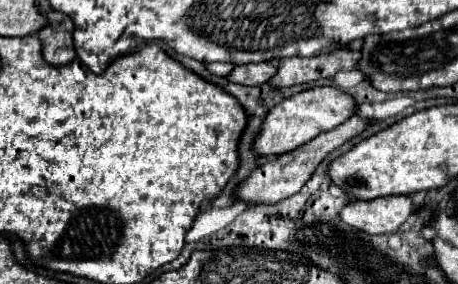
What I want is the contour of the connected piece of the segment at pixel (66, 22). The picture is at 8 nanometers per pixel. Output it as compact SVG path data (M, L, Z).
M60 11L46 13L48 25L38 31L42 43L42 57L50 65L66 65L76 59L74 45L72 45L72 31L74 25L70 17Z

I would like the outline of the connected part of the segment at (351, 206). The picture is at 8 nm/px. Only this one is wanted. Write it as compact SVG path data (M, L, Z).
M378 197L374 201L352 201L340 211L340 219L364 233L396 233L412 215L410 197Z

